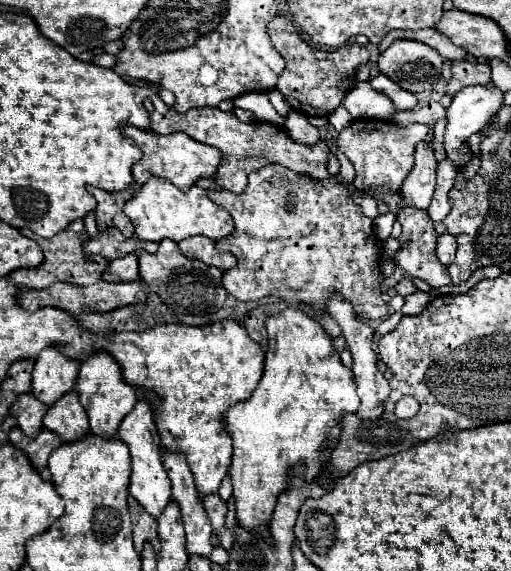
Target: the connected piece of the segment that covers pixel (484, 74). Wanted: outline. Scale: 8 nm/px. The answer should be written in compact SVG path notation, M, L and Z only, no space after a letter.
M455 60L451 66L451 80L447 84L447 94L457 94L465 86L487 84L491 80L491 68L487 62Z

